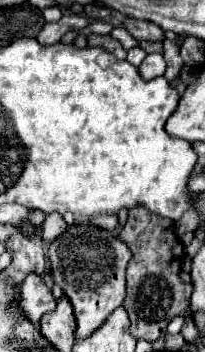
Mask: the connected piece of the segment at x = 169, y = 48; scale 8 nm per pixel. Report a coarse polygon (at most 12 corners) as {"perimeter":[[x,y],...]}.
{"perimeter":[[186,35],[163,41],[163,56],[167,62],[165,78],[177,78],[185,66],[179,45]]}

